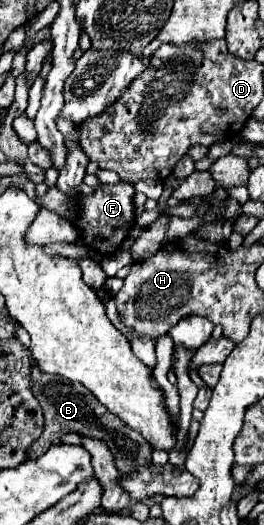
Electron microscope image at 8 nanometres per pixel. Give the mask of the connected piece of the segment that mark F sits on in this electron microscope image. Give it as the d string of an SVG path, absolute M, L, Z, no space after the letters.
M118 181L116 185L98 185L92 195L78 195L74 201L66 193L58 191L58 187L50 187L42 197L36 197L36 203L64 219L70 219L78 227L82 243L106 257L116 253L134 225L134 187L126 181Z

